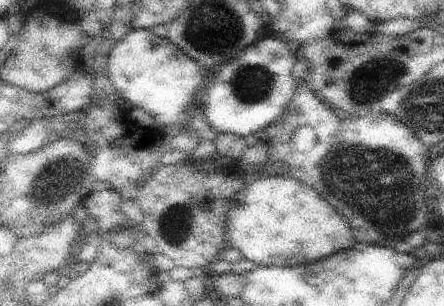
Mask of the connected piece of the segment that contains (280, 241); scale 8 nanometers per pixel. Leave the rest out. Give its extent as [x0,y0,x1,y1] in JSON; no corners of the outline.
[226,173,356,267]

